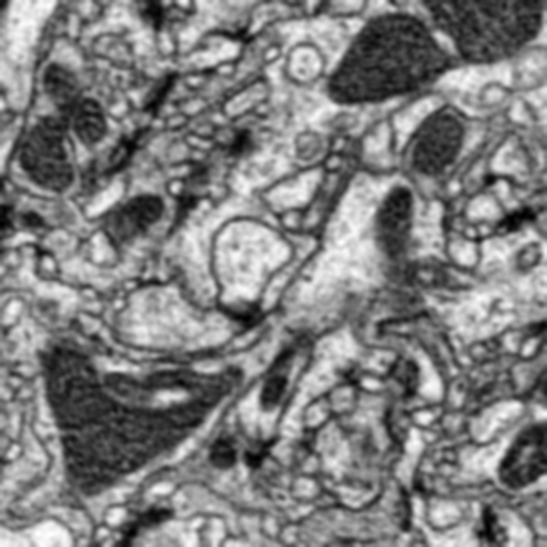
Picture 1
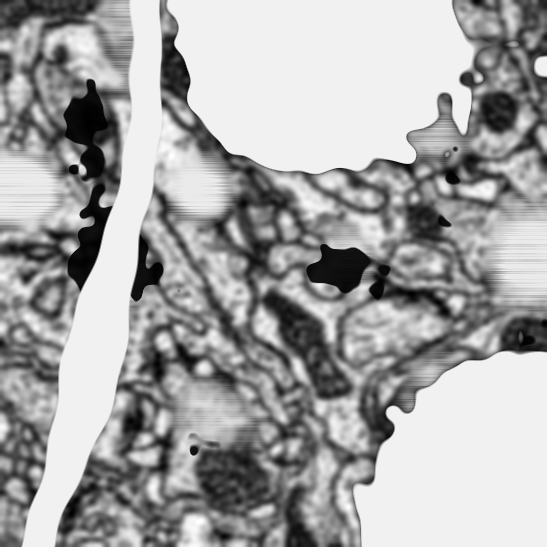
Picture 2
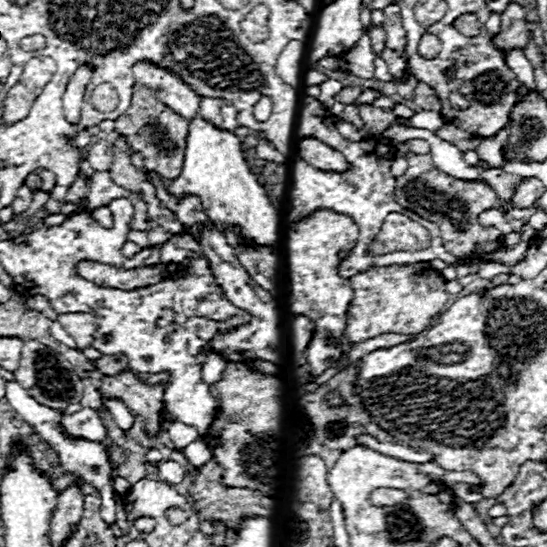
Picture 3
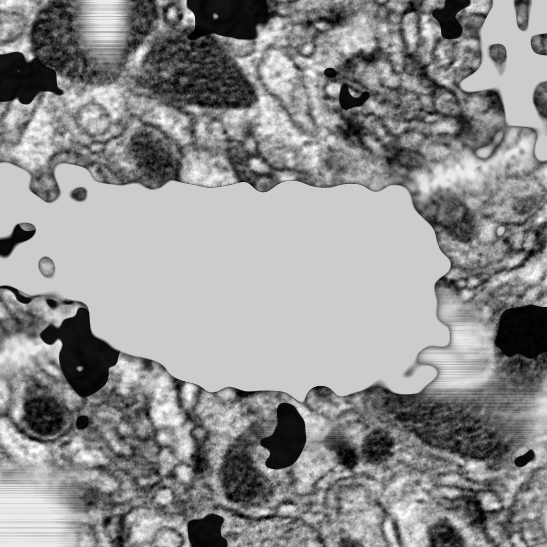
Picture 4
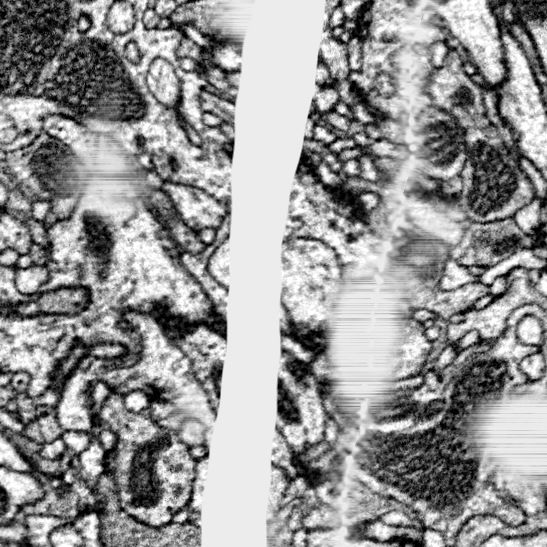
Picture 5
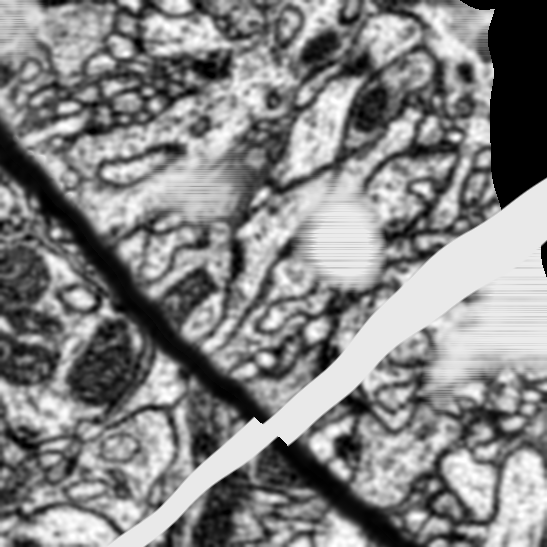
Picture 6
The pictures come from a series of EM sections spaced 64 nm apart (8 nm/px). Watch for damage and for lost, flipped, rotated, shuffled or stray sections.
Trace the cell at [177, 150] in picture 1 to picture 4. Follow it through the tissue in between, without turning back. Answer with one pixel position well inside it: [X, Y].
[429, 148]

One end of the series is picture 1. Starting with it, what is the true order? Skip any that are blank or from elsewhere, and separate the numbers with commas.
1, 5, 4, 3, 2, 6

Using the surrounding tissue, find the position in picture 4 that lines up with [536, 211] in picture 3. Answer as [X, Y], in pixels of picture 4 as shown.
[537, 215]

